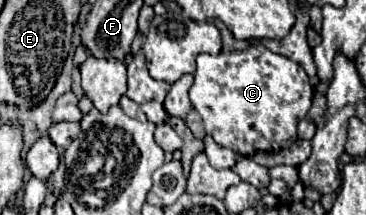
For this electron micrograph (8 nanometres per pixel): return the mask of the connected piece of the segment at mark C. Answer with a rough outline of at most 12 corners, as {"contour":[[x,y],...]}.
{"contour":[[254,43],[198,55],[190,101],[252,157],[298,139],[314,93]]}

